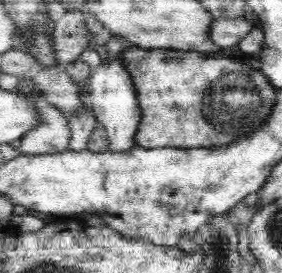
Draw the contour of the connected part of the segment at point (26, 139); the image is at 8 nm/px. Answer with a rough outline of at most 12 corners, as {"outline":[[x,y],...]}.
{"outline":[[30,77],[16,92],[32,100],[40,123],[20,139],[20,154],[69,149],[68,120]]}

